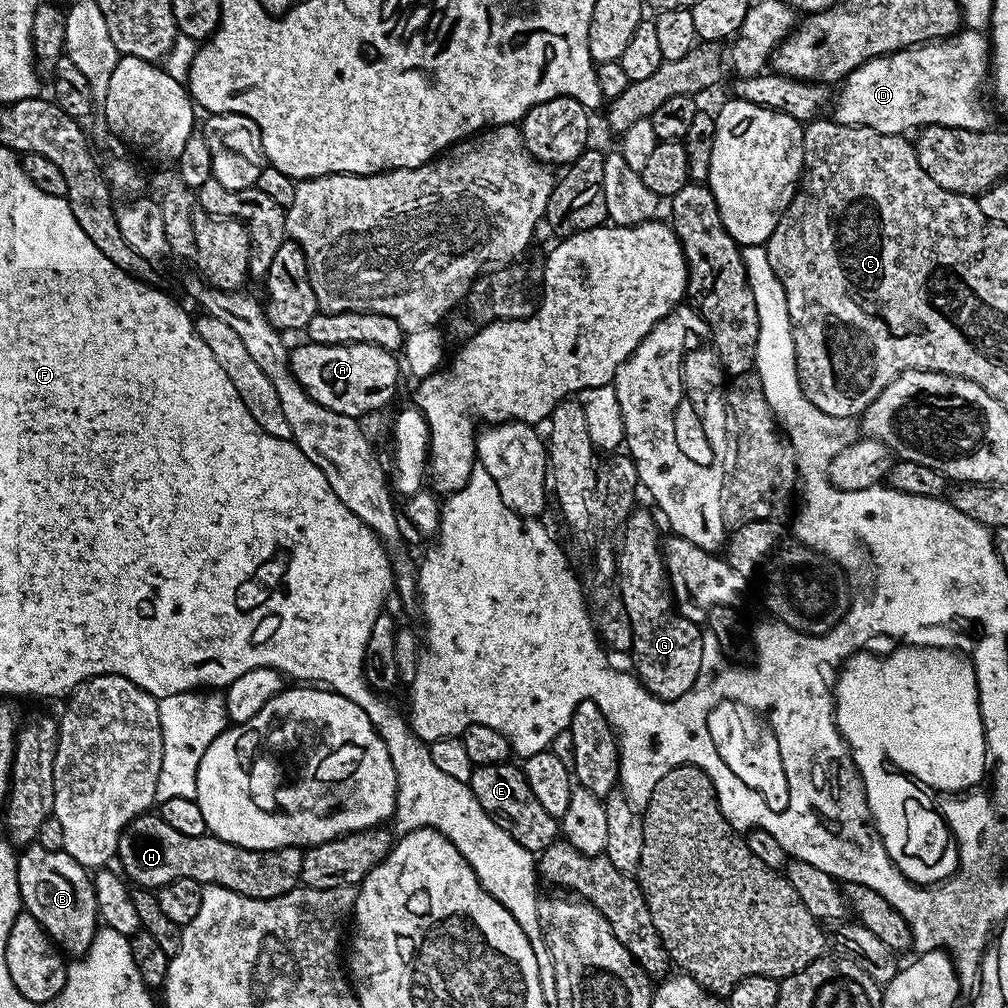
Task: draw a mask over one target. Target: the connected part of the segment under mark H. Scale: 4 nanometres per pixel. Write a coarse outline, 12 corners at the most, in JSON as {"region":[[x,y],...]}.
{"region":[[135,816],[116,847],[123,875],[174,878],[269,900],[298,887],[299,848],[251,852]]}

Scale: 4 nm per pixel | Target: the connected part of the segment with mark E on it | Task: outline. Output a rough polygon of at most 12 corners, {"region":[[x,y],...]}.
{"region":[[475,765],[478,806],[518,846],[539,854],[557,843],[523,767]]}

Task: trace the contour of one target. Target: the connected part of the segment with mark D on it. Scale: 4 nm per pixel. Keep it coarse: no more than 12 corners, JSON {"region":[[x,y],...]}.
{"region":[[961,30],[860,64],[834,118],[983,132],[990,40]]}

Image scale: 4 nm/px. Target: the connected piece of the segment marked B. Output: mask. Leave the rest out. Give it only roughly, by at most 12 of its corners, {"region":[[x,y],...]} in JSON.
{"region":[[23,845],[23,911],[68,958],[96,937],[93,877],[70,854]]}

